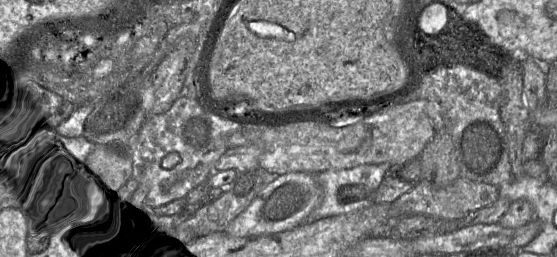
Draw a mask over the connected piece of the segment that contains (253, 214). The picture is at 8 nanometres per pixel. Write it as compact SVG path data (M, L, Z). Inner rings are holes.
M289 173L265 186L227 227L224 234L234 240L251 241L263 236L290 231L303 224L322 200L322 189L315 175Z

